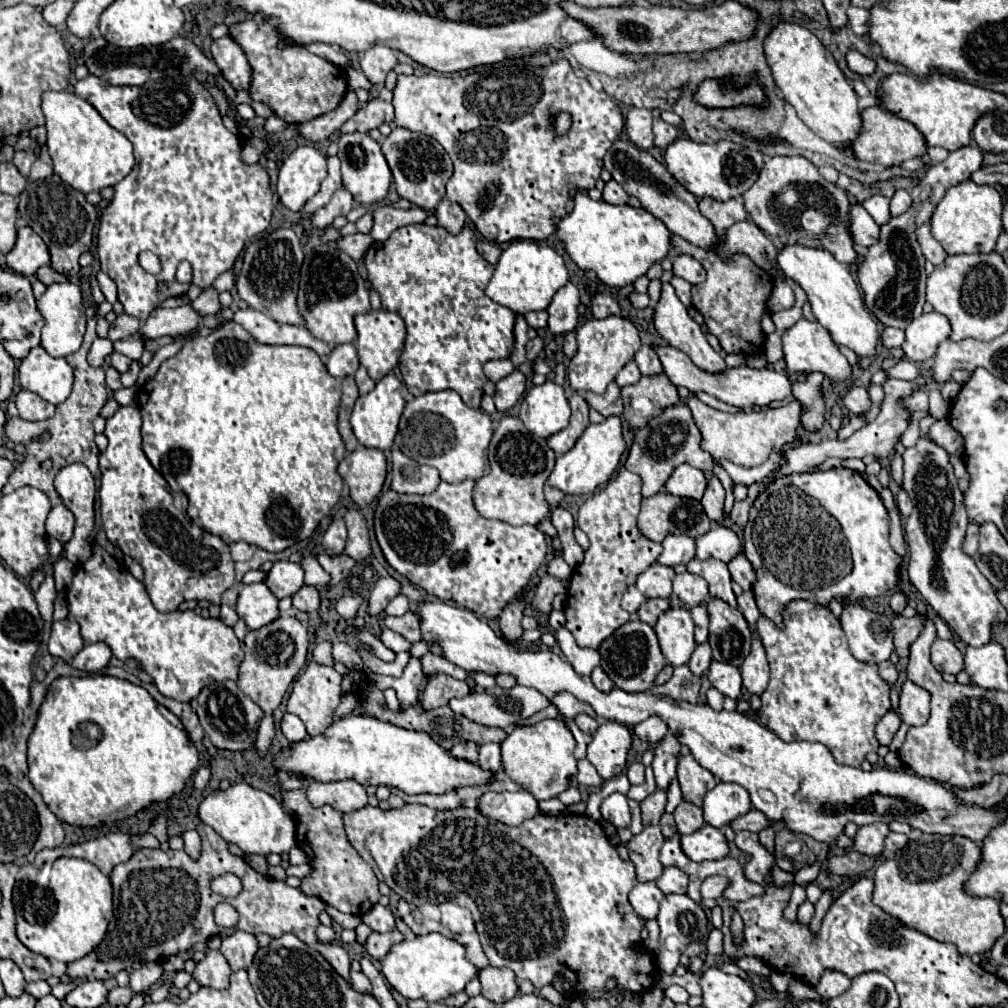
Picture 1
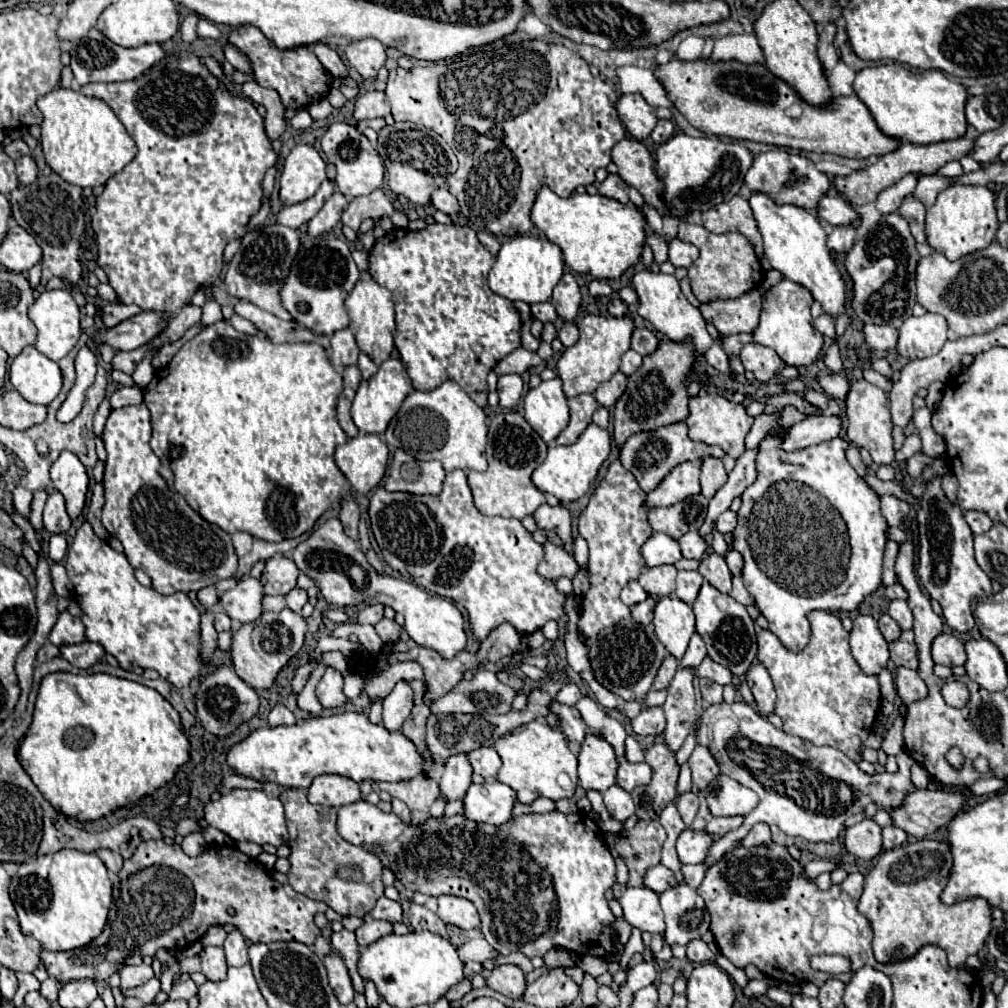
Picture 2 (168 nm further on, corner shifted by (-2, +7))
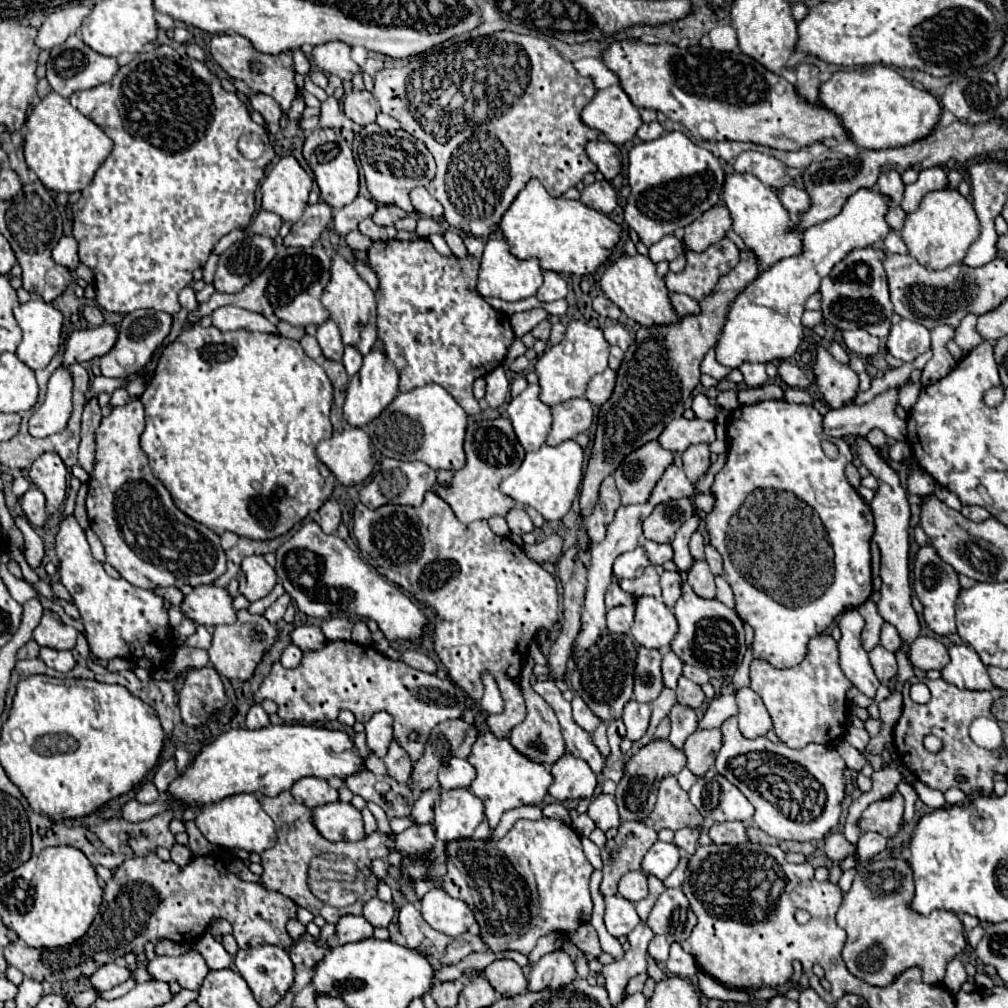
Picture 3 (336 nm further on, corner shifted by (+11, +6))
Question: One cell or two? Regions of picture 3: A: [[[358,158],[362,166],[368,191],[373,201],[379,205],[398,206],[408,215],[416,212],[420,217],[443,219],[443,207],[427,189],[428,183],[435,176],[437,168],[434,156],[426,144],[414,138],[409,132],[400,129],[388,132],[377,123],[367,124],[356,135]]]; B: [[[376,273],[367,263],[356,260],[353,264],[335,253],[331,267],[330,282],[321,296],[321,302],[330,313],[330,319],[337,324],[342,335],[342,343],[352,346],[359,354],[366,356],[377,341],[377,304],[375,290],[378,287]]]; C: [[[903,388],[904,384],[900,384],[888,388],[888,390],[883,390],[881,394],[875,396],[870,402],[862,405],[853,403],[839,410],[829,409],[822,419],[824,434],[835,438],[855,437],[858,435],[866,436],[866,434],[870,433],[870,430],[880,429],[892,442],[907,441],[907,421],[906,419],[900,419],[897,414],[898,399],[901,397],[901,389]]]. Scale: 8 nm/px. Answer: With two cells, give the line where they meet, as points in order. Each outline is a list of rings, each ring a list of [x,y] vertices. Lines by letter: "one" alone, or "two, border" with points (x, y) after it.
A: two, border (426, 187), (418, 185), (408, 194), (415, 211)
B: two, border (353, 264), (352, 266), (355, 271), (374, 291)
C: one

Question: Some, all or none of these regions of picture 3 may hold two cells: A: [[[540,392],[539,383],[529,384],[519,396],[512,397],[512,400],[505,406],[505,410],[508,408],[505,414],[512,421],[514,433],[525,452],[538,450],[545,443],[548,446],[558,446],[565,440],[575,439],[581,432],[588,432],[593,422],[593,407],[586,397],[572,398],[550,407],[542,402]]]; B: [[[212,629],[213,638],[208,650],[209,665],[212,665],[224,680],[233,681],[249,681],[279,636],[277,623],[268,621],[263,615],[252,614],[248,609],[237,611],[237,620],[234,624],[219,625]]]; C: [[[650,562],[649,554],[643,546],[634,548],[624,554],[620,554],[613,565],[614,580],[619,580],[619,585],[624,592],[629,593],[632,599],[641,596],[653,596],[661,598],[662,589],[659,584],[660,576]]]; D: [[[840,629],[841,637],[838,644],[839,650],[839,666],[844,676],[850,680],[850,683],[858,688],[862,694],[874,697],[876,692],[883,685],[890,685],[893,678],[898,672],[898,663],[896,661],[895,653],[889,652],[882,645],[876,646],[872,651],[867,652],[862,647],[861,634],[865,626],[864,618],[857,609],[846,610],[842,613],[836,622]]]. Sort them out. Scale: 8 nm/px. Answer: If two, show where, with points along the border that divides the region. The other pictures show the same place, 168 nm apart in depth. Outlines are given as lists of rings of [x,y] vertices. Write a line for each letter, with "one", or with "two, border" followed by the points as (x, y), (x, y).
A: two, border (551, 407), (552, 420), (546, 436), (546, 442)
B: one
C: two, border (651, 565), (635, 577), (621, 578), (619, 580)
D: two, border (869, 652), (868, 659), (873, 667), (873, 672), (882, 683)

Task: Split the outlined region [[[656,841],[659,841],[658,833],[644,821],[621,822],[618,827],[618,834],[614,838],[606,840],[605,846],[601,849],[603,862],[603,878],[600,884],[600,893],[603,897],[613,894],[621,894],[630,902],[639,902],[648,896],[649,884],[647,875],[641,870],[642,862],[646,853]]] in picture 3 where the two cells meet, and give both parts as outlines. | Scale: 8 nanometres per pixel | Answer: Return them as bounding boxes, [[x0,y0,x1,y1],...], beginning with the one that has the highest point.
[[600,821,658,897],[618,870,649,902]]

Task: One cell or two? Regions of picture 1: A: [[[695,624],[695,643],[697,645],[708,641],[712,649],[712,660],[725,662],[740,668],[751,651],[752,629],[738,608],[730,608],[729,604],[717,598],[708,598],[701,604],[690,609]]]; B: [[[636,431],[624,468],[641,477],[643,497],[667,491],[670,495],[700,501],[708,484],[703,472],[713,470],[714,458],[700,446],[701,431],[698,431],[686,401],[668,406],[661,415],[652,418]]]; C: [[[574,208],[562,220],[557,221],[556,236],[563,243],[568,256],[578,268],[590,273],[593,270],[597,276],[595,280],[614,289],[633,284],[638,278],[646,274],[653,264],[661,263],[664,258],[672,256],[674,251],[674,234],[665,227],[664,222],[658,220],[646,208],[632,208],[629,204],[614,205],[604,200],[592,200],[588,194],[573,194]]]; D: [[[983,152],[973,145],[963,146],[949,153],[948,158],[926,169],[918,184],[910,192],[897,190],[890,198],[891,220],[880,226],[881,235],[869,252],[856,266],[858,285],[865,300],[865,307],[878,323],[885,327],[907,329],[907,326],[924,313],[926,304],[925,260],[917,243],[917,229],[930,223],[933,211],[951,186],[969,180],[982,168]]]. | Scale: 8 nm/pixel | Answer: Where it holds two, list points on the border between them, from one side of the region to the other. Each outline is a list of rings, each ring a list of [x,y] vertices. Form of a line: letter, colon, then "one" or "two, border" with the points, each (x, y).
A: two, border (710, 598), (707, 602), (709, 616), (708, 640)
B: two, border (703, 471), (690, 463), (681, 463), (666, 480), (663, 486), (664, 490)
C: one
D: two, border (910, 192), (911, 205), (899, 215), (892, 217)

